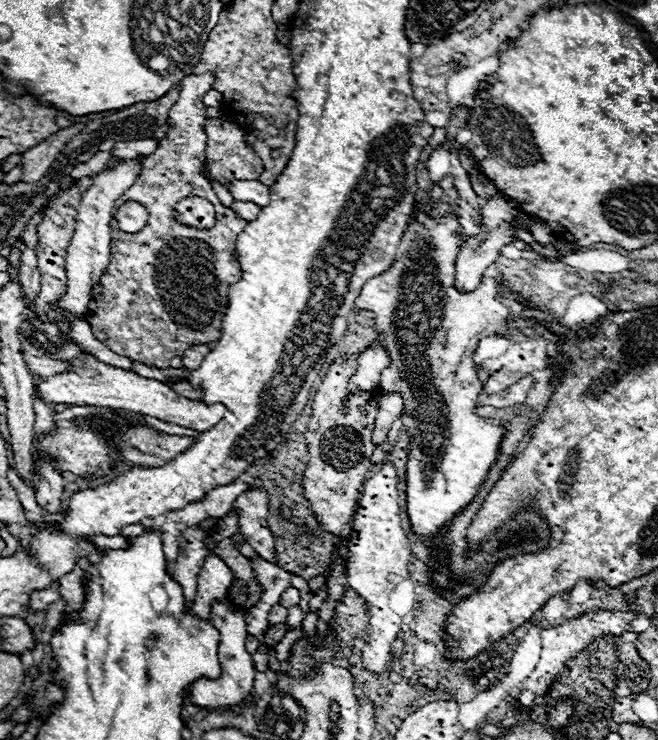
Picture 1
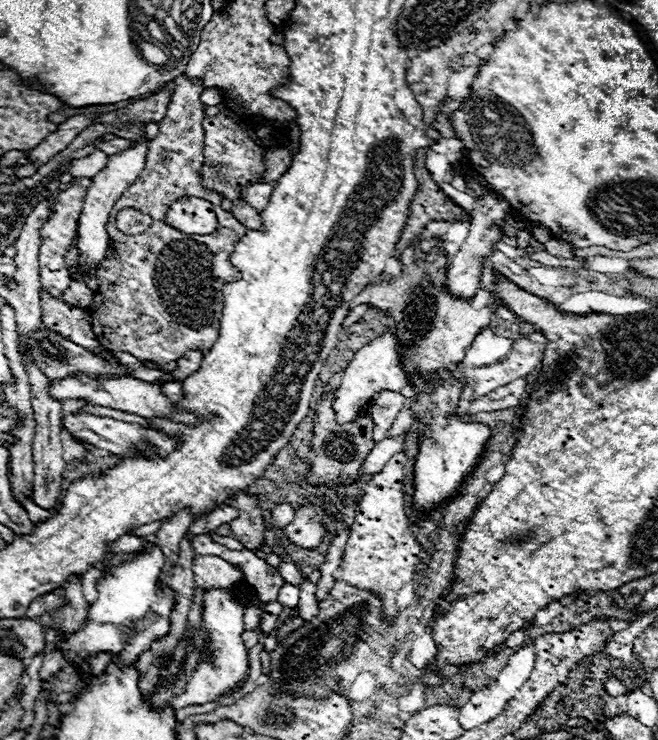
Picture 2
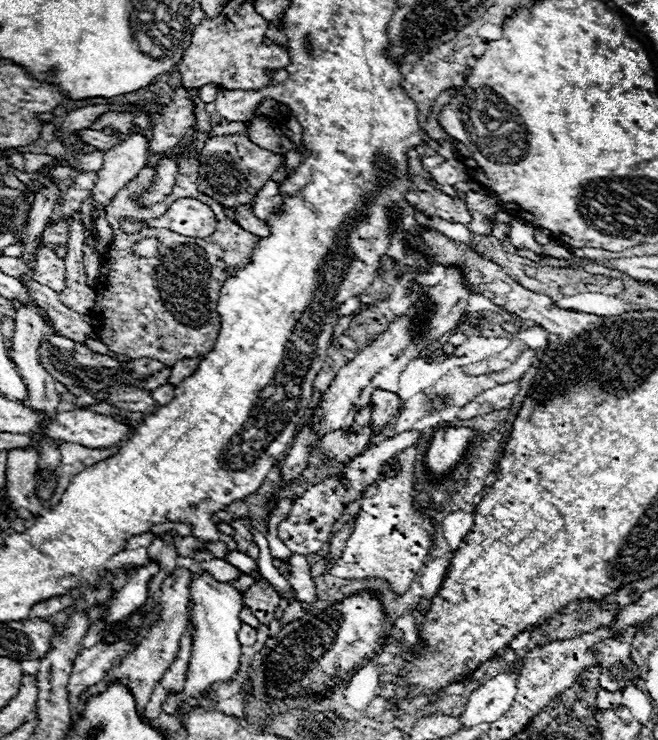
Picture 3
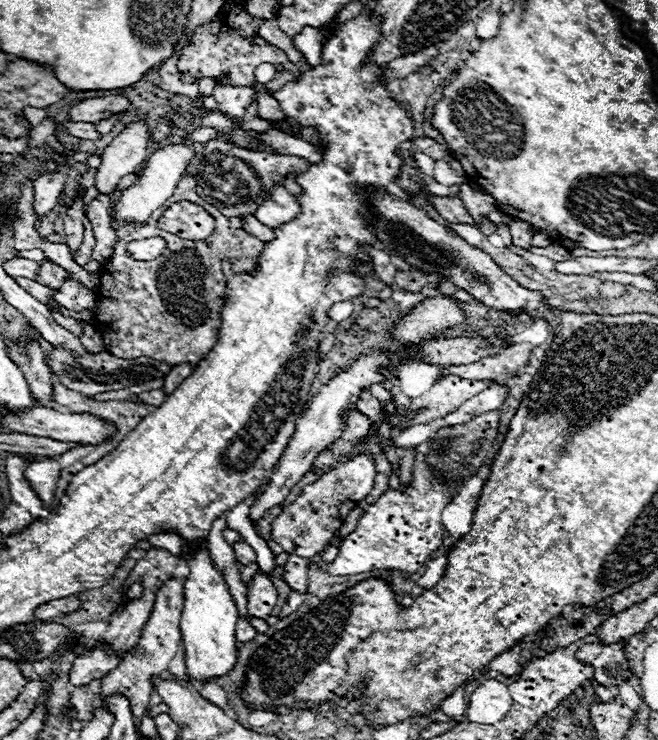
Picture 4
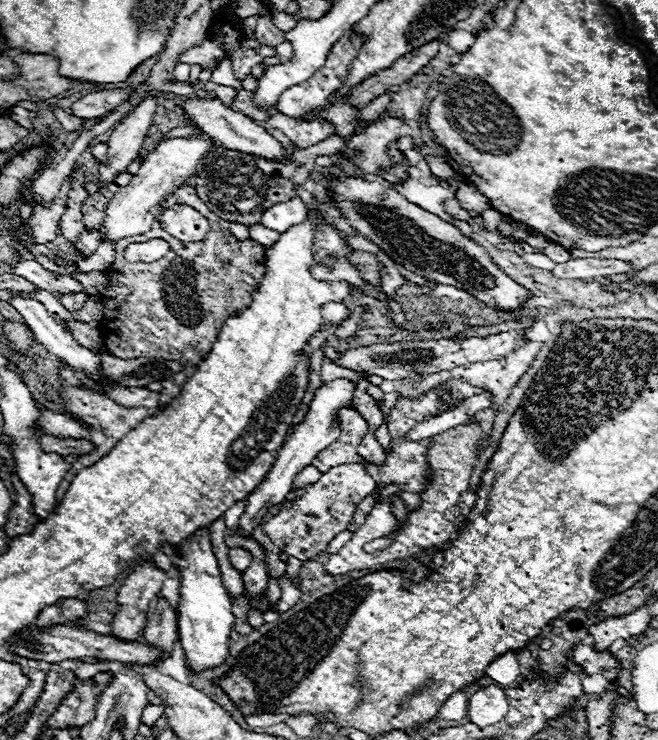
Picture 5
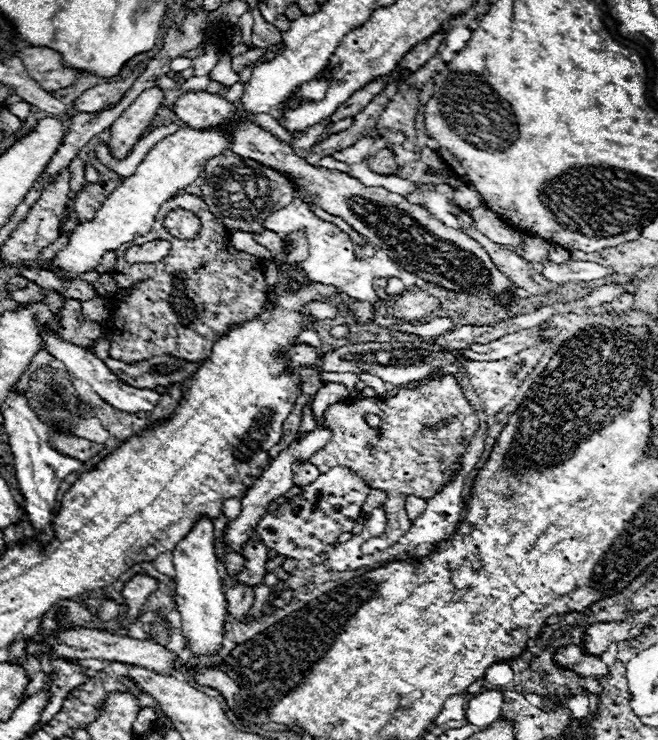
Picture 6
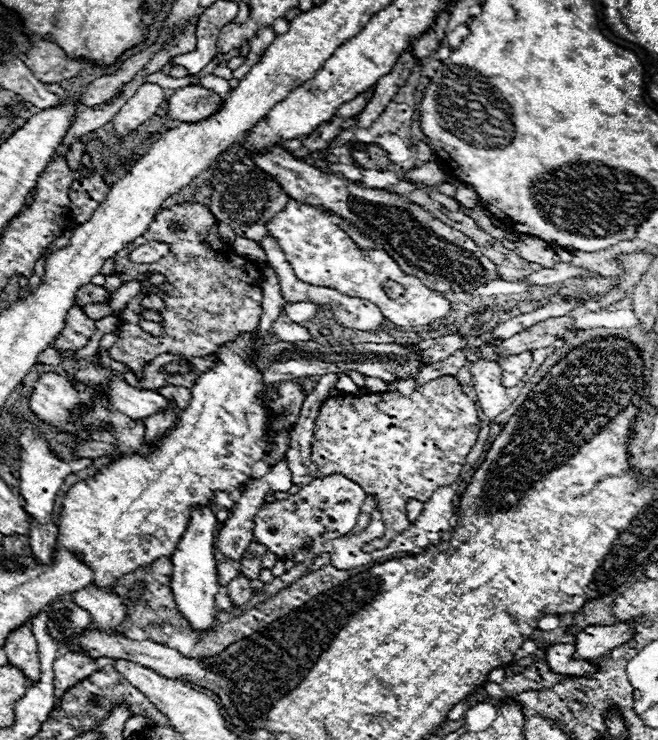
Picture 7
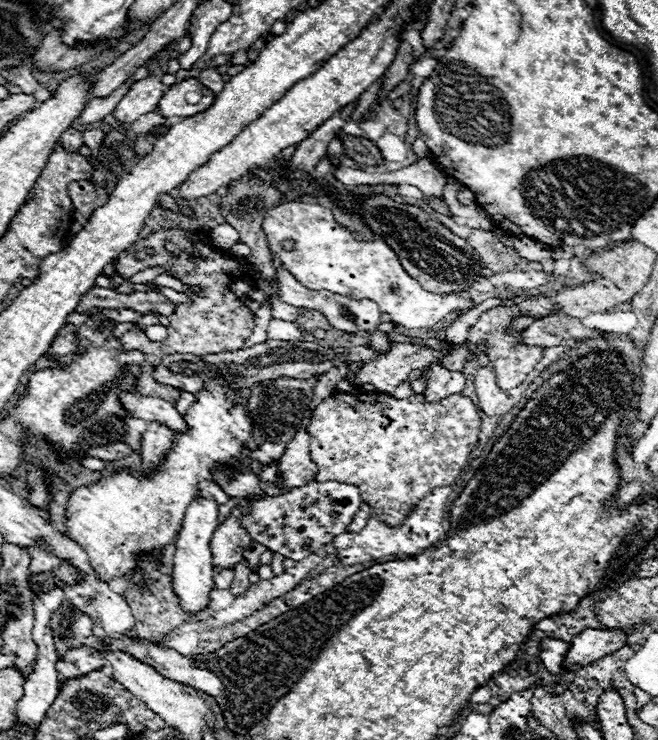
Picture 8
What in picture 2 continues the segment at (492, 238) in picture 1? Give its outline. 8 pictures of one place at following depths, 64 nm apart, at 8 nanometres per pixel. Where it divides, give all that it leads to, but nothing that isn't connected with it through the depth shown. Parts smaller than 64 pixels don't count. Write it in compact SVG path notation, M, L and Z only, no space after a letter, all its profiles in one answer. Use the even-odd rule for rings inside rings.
M488 194L488 196L478 196L476 198L476 206L474 206L474 214L472 214L472 226L470 226L470 236L460 246L460 252L450 258L450 264L448 264L448 290L454 296L470 298L470 296L476 294L476 290L480 288L482 270L486 268L486 264L490 260L492 248L502 240L502 224L504 224L504 218L510 212L512 212L510 204L506 200L500 200L500 196L496 196L496 194Z

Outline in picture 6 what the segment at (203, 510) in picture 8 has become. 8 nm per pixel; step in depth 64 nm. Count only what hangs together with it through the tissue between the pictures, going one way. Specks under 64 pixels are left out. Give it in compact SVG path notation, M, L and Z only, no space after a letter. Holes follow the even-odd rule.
M210 518L198 520L198 524L180 540L174 548L174 580L176 580L176 604L182 616L182 636L194 656L218 654L224 638L224 624L228 614L228 600L224 596L222 576L218 572L218 558L214 552L214 524Z

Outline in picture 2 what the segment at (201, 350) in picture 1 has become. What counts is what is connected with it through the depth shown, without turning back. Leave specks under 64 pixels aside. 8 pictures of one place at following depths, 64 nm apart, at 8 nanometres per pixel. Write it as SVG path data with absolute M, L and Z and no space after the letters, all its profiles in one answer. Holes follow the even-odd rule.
M200 350L186 352L186 354L178 360L178 368L174 370L174 380L182 382L186 376L190 376L192 372L196 372L196 370L200 368L202 358L204 358L204 352L200 352Z

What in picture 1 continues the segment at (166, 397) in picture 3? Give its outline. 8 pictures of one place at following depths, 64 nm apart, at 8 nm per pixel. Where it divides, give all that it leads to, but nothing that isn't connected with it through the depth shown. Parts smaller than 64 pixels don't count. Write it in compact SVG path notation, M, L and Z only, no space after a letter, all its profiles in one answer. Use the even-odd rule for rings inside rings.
M184 380L184 382L176 382L172 388L174 388L180 396L186 396L186 398L192 398L192 400L194 400L194 398L200 400L200 398L204 396L204 392L202 392L200 388L194 388L194 386L188 384L186 380Z

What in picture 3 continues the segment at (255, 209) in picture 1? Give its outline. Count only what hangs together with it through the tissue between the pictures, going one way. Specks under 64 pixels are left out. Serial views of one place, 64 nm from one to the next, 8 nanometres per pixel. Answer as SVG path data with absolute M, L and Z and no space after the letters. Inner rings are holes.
M250 206L234 208L234 212L236 212L236 222L238 222L244 230L248 230L248 232L252 232L252 234L256 234L256 236L268 236L268 234L270 234L270 232L268 232L268 226L266 226L260 218L254 216L254 212L252 212Z

